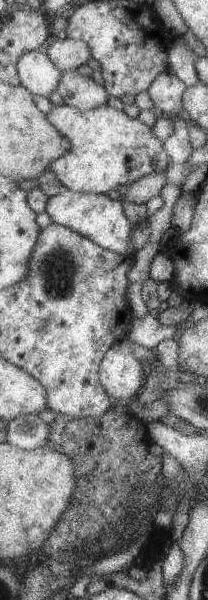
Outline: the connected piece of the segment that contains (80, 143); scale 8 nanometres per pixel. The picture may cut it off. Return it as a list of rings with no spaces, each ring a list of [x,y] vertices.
[[[108,104],[85,111],[70,105],[54,105],[45,117],[70,144],[68,151],[47,166],[62,187],[106,195],[108,190],[114,190],[120,184],[128,186],[147,174],[164,173],[168,167],[169,156],[164,150],[163,141],[152,133],[152,129]]]

